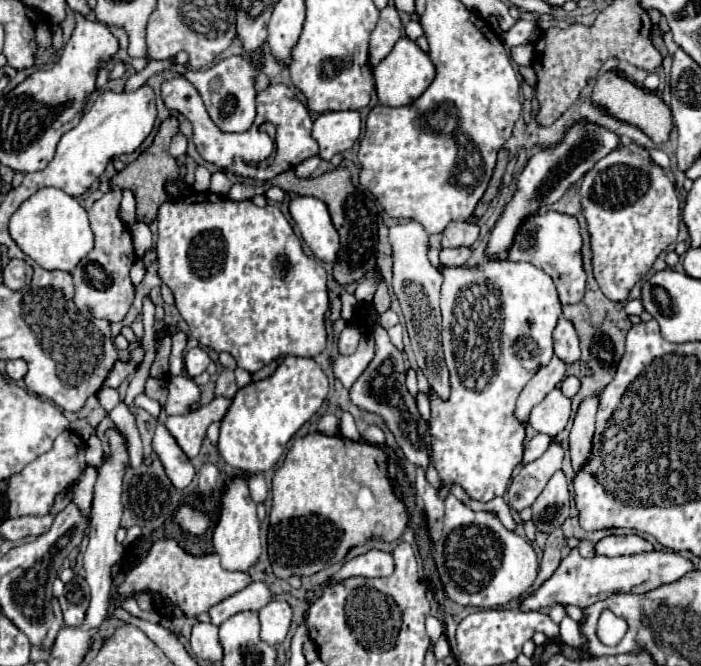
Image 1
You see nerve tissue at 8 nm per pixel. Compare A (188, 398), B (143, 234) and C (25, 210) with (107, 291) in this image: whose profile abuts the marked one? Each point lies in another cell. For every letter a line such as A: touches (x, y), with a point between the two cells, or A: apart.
A: apart
B: touches (132, 242)
C: touches (93, 241)

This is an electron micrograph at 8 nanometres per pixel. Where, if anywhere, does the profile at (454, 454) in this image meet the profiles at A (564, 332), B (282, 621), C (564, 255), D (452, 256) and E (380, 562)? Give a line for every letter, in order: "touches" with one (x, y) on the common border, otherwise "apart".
A: touches (552, 335)
B: apart
C: touches (543, 271)
D: touches (445, 264)
E: apart

